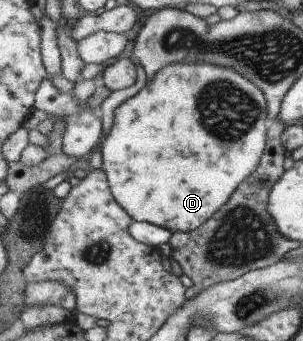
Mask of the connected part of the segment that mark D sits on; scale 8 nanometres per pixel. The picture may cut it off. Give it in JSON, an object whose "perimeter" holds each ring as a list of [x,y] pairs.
{"perimeter":[[[187,61],[159,71],[153,82],[115,109],[113,127],[102,143],[102,169],[119,205],[137,222],[190,233],[207,224],[263,160],[270,117],[265,93],[234,68]]]}

